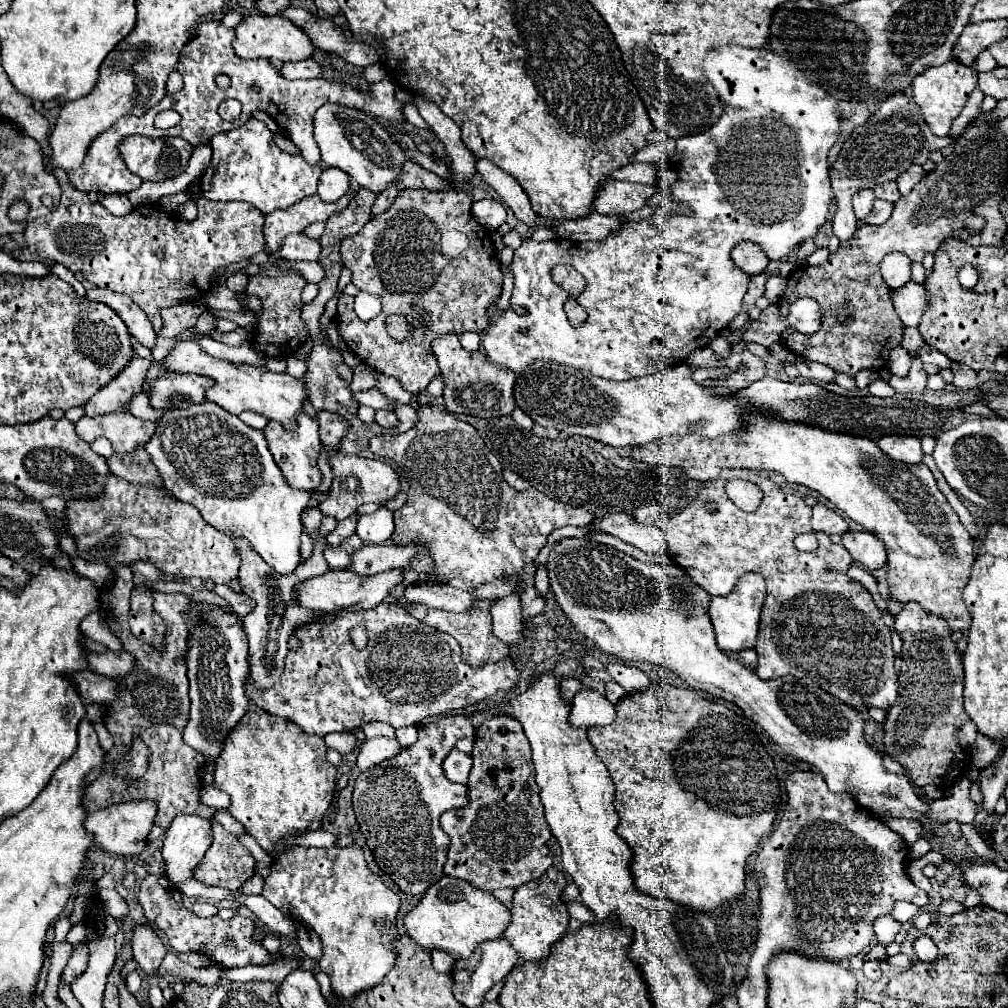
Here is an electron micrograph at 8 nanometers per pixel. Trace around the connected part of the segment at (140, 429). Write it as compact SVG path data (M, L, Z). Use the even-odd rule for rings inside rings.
M114 412L98 418L82 416L76 422L76 434L84 442L90 444L98 436L104 436L112 442L114 450L120 454L132 452L140 442L148 442L152 438L154 428L156 428L154 422L140 420L130 412Z

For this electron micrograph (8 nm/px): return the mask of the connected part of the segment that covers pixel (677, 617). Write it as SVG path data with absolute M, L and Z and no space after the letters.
M566 538L558 542L548 556L548 576L560 608L566 612L574 628L582 632L586 638L590 638L592 642L596 642L602 648L602 652L618 656L622 660L644 660L650 664L664 666L670 672L674 672L678 678L682 678L690 688L704 690L728 702L734 702L740 710L744 710L744 714L752 722L760 724L788 756L818 766L830 790L846 792L854 796L854 800L860 806L868 808L878 816L894 816L894 818L916 820L920 824L938 824L938 826L946 826L952 820L956 820L958 824L970 824L974 820L976 804L968 796L970 790L968 778L958 778L956 792L950 798L940 798L932 802L920 800L920 796L912 790L910 782L904 776L886 772L882 764L882 756L878 756L876 750L868 748L862 730L864 720L856 710L852 710L850 706L842 704L840 700L824 692L812 680L806 678L800 680L796 676L762 680L756 676L754 670L740 664L736 658L730 658L724 652L720 652L708 616L710 594L702 590L702 586L698 586L690 578L690 574L682 570L682 566L674 562L670 564L642 562L636 560L634 556L628 556L624 552L618 552L610 546L598 544L588 538Z

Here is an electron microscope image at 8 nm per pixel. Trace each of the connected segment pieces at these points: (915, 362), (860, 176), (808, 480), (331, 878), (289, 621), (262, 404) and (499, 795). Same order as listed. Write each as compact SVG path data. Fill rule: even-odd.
M918 356L912 358L912 368L908 372L908 376L904 378L898 378L898 376L892 376L888 380L888 384L896 390L896 392L902 392L902 394L908 394L908 392L922 392L926 388L926 372L922 368L922 360Z
M894 94L886 102L882 102L878 114L874 114L868 122L858 126L848 136L836 164L830 170L832 190L838 202L838 212L832 220L832 230L838 236L838 240L848 242L858 228L856 216L850 216L850 200L858 190L862 190L864 186L882 184L886 180L896 180L896 176L908 166L924 164L932 150L942 150L950 142L950 136L940 138L930 132L922 118L922 112L918 112L918 106L908 94Z
M752 412L746 418L746 434L721 436L716 439L702 436L666 436L644 446L636 446L632 456L640 462L658 466L680 466L686 470L688 478L710 480L724 468L750 468L750 470L776 470L788 482L804 484L824 498L828 498L836 508L840 508L848 518L864 526L868 532L876 534L888 548L888 588L898 602L916 600L920 606L944 618L952 632L966 632L970 628L970 612L962 600L962 590L970 580L970 570L974 566L974 542L960 522L954 508L948 504L946 496L938 490L936 480L926 464L904 464L890 460L874 440L828 432L816 426L782 422L780 418L768 418L766 414Z
M360 846L294 848L282 852L264 882L262 896L300 924L310 926L322 942L320 968L332 978L332 992L344 1000L370 990L392 970L396 952L396 914L402 904L364 860Z
M324 517L320 526L320 534L317 538L318 542L314 546L312 556L304 560L304 564L300 564L294 574L286 574L286 576L278 574L276 570L270 570L270 566L262 558L258 558L258 554L254 554L250 550L250 542L246 542L246 538L232 538L234 544L238 546L238 554L242 558L238 582L242 582L242 592L246 596L250 596L252 600L256 600L254 612L244 616L242 624L244 624L246 636L248 636L248 664L250 664L248 678L258 686L258 690L268 690L282 676L284 658L288 654L286 642L288 642L294 626L298 622L312 622L312 610L294 606L292 590L294 590L296 584L304 579L322 575L329 570L328 563L323 556L324 542L326 542L328 534L334 530L337 523L333 517Z
M192 340L178 342L174 346L174 350L164 358L162 364L172 372L180 372L180 374L194 372L194 374L204 374L204 376L214 378L216 384L214 384L214 388L210 388L206 392L206 400L222 406L226 412L230 412L234 416L240 416L244 410L258 412L258 414L266 416L268 420L282 422L282 426L286 426L286 430L292 430L296 426L296 416L298 416L298 412L304 410L304 402L308 402L306 384L298 382L298 378L284 374L284 372L280 372L280 374L270 372L260 366L232 364L226 360L212 358L206 352L202 352L200 346Z
M494 716L484 720L476 728L476 742L472 750L472 772L468 780L468 794L470 804L466 808L450 810L448 816L442 814L442 830L450 836L448 860L444 872L454 878L462 878L472 886L482 890L496 890L496 888L518 888L532 878L538 878L546 872L552 864L552 852L548 848L548 840L552 832L544 820L544 808L538 796L538 786L534 782L534 766L528 738L524 736L522 726L512 716Z

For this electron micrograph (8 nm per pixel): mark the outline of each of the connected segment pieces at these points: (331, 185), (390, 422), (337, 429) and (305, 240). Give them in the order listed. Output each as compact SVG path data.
M326 168L318 182L318 194L324 202L334 202L350 190L350 176L338 168Z
M378 410L376 412L376 424L382 428L394 428L398 426L398 418L394 412L386 412L386 410Z
M318 412L318 424L320 424L320 438L324 446L334 448L340 442L340 438L346 434L346 422L338 418L338 414Z
M300 232L300 234L290 234L284 240L280 256L286 260L318 260L320 248L322 248L320 240Z

